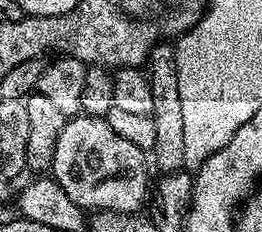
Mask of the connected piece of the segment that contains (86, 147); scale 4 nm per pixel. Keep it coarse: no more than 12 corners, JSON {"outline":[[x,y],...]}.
{"outline":[[107,118],[58,133],[50,175],[85,212],[134,215],[146,152]]}

